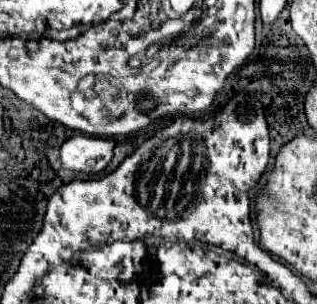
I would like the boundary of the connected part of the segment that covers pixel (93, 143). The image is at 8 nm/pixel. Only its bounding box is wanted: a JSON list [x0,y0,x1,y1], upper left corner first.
[60,136,116,174]

